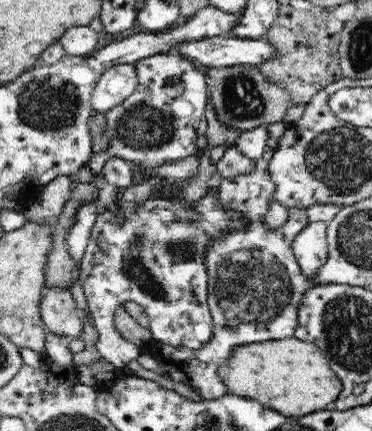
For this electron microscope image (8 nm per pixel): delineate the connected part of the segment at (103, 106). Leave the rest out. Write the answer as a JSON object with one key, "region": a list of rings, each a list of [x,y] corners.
{"region":[[[122,63],[107,69],[91,91],[91,108],[99,113],[107,112],[126,99],[136,86],[135,63]]]}

